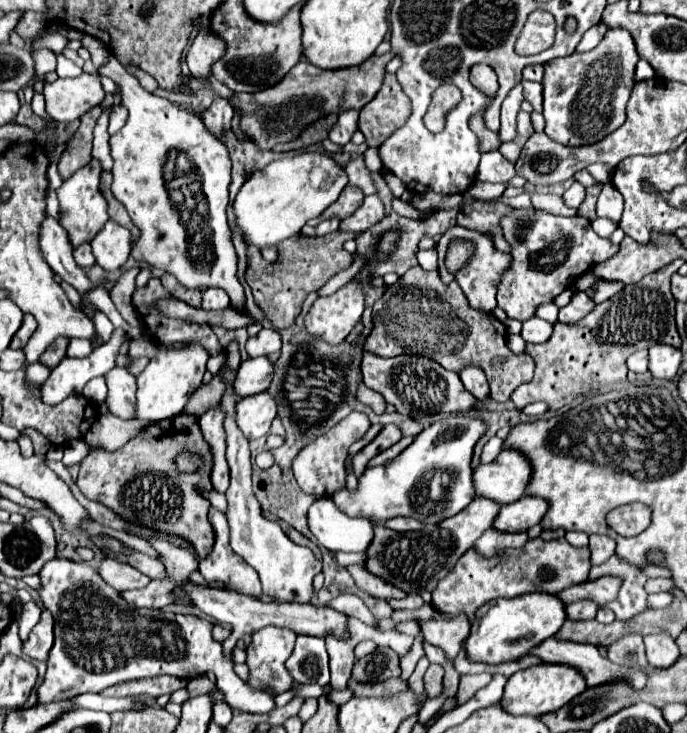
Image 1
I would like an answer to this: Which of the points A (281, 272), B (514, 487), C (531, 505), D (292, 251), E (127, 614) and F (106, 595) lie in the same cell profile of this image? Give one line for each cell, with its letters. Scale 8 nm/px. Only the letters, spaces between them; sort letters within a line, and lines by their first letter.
A D
B
C
E F

